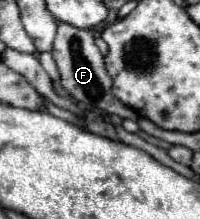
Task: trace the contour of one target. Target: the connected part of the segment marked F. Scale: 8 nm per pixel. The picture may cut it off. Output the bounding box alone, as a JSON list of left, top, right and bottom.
[52,23,138,121]

